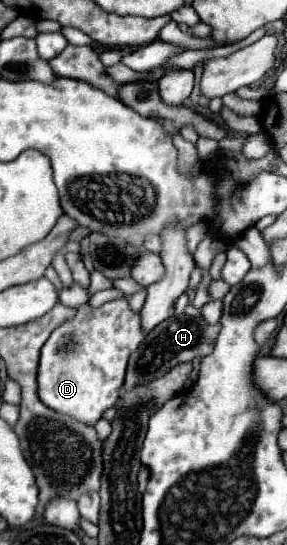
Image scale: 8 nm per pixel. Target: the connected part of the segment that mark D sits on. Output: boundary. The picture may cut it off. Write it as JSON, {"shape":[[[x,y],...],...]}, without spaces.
{"shape":[[[124,297],[108,301],[98,309],[88,303],[78,307],[76,317],[60,325],[40,351],[36,375],[38,399],[52,411],[66,413],[76,421],[94,427],[102,413],[118,401],[128,357],[142,339],[144,333],[140,327],[140,315],[130,309]]]}

